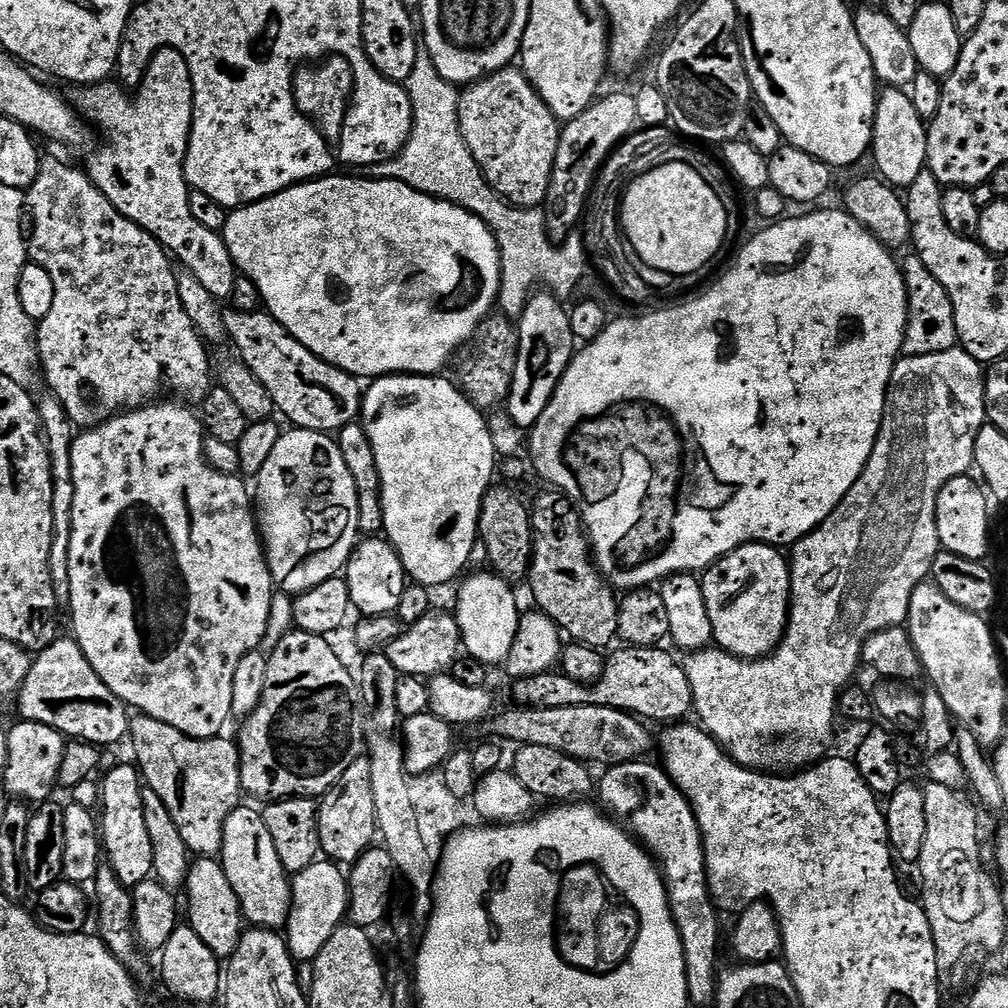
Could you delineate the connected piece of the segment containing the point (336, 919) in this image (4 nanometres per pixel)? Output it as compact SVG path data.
M317 862L295 873L292 880L292 909L286 925L286 943L293 961L315 961L322 946L326 946L336 929L345 923L348 915L348 882L345 873L340 872L343 872L341 865L335 862Z

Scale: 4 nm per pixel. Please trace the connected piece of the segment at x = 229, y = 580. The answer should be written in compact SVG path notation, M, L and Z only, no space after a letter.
M149 402L117 414L103 424L81 431L72 441L70 466L74 474L74 518L70 534L70 631L90 666L94 666L94 674L98 674L98 678L102 678L102 682L106 682L106 686L110 686L110 690L114 690L117 698L129 709L158 718L158 722L166 722L166 726L174 726L174 730L187 736L210 740L223 733L220 731L224 723L232 716L234 670L238 670L238 662L242 662L246 654L257 651L266 634L274 585L249 485L247 488L239 475L227 476L212 468L204 454L204 421L193 409L192 412L188 409L191 407L187 403L160 403Z

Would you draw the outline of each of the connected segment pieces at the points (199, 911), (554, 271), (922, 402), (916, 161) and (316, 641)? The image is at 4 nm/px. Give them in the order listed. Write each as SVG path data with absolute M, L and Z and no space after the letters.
M202 856L193 859L188 865L188 883L186 885L186 893L188 892L188 920L187 927L194 930L194 934L198 934L198 938L202 938L202 942L206 942L206 946L210 946L210 950L214 950L214 954L222 962L227 961L228 957L234 954L234 950L238 950L238 942L246 928L244 912L240 908L240 899L238 894L234 894L234 886L230 886L230 878L226 878L226 870L220 864L219 859Z
M420 42L417 43L416 49L418 50L418 58L414 62L414 70L410 70L410 78L403 81L403 86L408 92L410 98L410 106L412 107L412 129L410 130L410 138L406 142L406 146L401 152L394 157L392 160L387 160L384 164L372 164L370 170L371 175L376 178L383 178L386 180L400 180L406 186L410 186L414 190L418 190L422 194L427 196L433 196L439 200L445 200L451 204L457 204L462 206L466 210L470 210L478 218L482 218L482 222L486 222L488 229L494 234L494 238L498 242L500 247L500 299L498 301L498 308L503 315L507 316L509 320L516 322L519 321L520 316L526 310L528 300L531 299L533 293L537 291L541 286L547 289L548 292L552 293L553 296L559 298L567 298L566 296L572 296L576 292L576 287L580 284L580 279L584 276L584 260L586 264L586 244L583 239L579 240L579 235L573 234L568 237L567 240L563 241L557 246L548 237L548 231L546 230L546 218L544 217L543 211L540 208L518 208L508 203L508 201L501 198L498 193L488 185L488 179L482 174L482 170L478 166L478 162L474 158L474 154L470 154L470 146L466 146L466 142L462 138L462 130L460 129L460 123L458 122L458 110L460 109L460 92L458 91L457 85L450 83L446 78L442 78L442 74L438 74L438 66L434 66L434 62L430 58L430 50L426 50L426 46Z
M957 346L944 353L924 354L922 357L904 356L896 361L892 377L888 383L886 403L884 403L884 417L878 438L874 442L874 450L850 494L832 511L830 518L822 522L809 536L801 538L790 548L790 567L792 570L792 614L788 618L788 629L780 644L771 656L764 656L761 660L739 660L738 657L725 652L723 648L709 646L698 652L685 655L682 663L686 670L686 678L690 678L692 690L692 705L695 715L700 715L704 731L713 736L720 747L737 760L743 768L757 770L803 770L827 757L830 749L828 743L832 740L832 727L838 723L837 704L841 692L853 683L852 675L856 667L860 668L863 646L872 635L885 631L887 628L901 626L907 621L910 610L910 598L919 584L925 583L932 575L932 563L940 553L940 539L936 525L936 503L938 494L946 482L965 475L973 467L974 442L981 426L986 423L986 406L984 405L984 377L985 369L979 362Z
M885 87L876 97L876 121L872 127L871 159L876 159L875 171L883 179L887 180L897 190L907 190L918 178L918 174L925 171L928 159L926 158L926 138L928 129L925 120L914 110L914 102L911 95L902 88Z
M291 630L285 634L272 652L267 653L266 690L256 703L255 710L243 717L240 728L240 786L245 793L263 802L286 800L289 796L323 797L346 774L350 762L365 751L365 737L356 736L358 684L348 673L340 656L323 636Z

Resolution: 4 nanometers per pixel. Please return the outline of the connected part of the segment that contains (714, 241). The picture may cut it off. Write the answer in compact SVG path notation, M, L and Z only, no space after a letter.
M691 163L687 164L663 164L662 166L658 166L654 170L650 170L648 173L645 174L645 176L639 176L637 180L634 181L634 183L629 184L627 192L624 193L624 198L622 201L622 207L620 209L620 222L624 230L624 235L628 237L628 241L632 243L634 246L634 250L637 254L639 254L643 260L647 262L650 266L654 266L654 270L662 270L663 272L668 272L672 276L685 276L686 274L694 274L698 270L702 270L703 268L709 267L713 262L712 259L717 259L717 257L720 256L720 248L726 241L729 239L728 237L728 231L730 231L730 225L728 223L728 215L726 214L726 210L722 206L722 202L718 198L718 194L714 194L714 190L710 190L710 186L706 182L706 178L702 178L702 174L700 173L699 167L693 166Z

